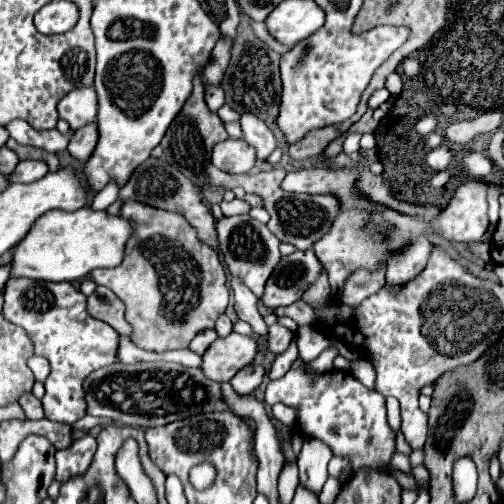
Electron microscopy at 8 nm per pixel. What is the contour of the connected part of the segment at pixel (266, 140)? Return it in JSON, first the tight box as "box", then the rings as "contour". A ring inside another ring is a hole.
{"box":[239,112,275,160],"contour":[[[249,112],[241,114],[239,120],[241,128],[243,128],[243,138],[247,144],[251,144],[257,152],[257,160],[267,158],[273,150],[275,150],[275,136],[273,132],[265,126],[263,120],[259,120],[257,116],[251,116]]]}

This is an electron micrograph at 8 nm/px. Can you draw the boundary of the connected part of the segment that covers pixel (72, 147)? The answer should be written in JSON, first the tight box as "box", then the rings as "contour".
{"box":[67,124,97,162],"contour":[[[87,124],[87,126],[79,128],[79,130],[71,136],[69,146],[67,146],[67,152],[69,152],[73,158],[85,162],[85,160],[91,156],[95,144],[97,144],[97,124]]]}

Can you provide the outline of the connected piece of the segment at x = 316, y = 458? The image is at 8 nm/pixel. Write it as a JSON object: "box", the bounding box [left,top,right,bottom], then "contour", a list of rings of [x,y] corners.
{"box":[297,438,333,494],"contour":[[[305,438],[303,450],[297,456],[299,478],[305,488],[309,488],[315,494],[321,492],[321,488],[327,480],[327,462],[331,460],[331,456],[333,454],[329,452],[329,448],[321,440]]]}

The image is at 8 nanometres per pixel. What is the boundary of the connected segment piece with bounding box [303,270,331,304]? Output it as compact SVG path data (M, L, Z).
M321 270L319 278L305 290L303 298L307 302L319 302L321 304L329 294L331 294L331 288L329 288L329 282L327 282L327 270Z

